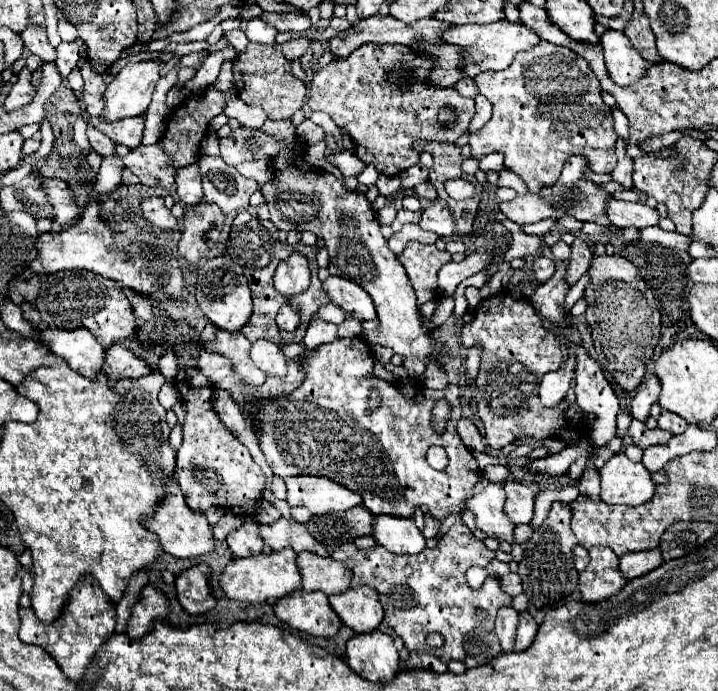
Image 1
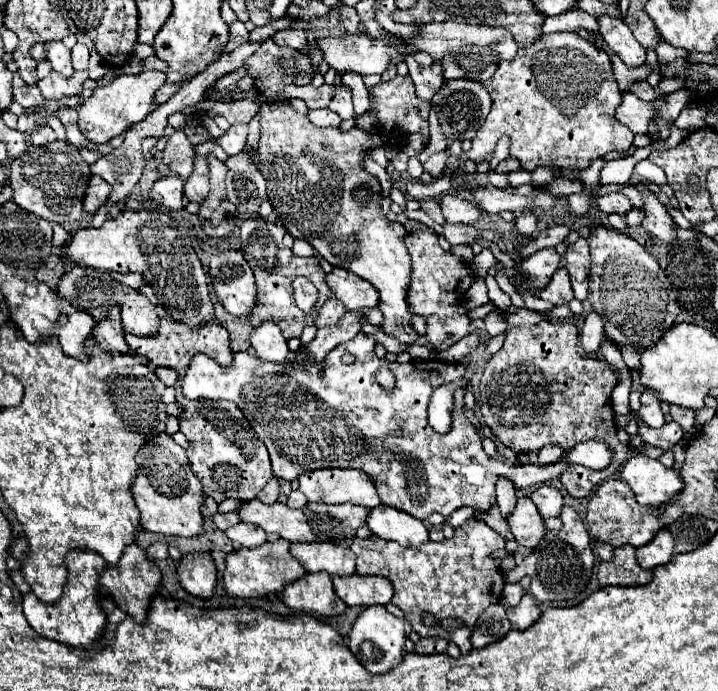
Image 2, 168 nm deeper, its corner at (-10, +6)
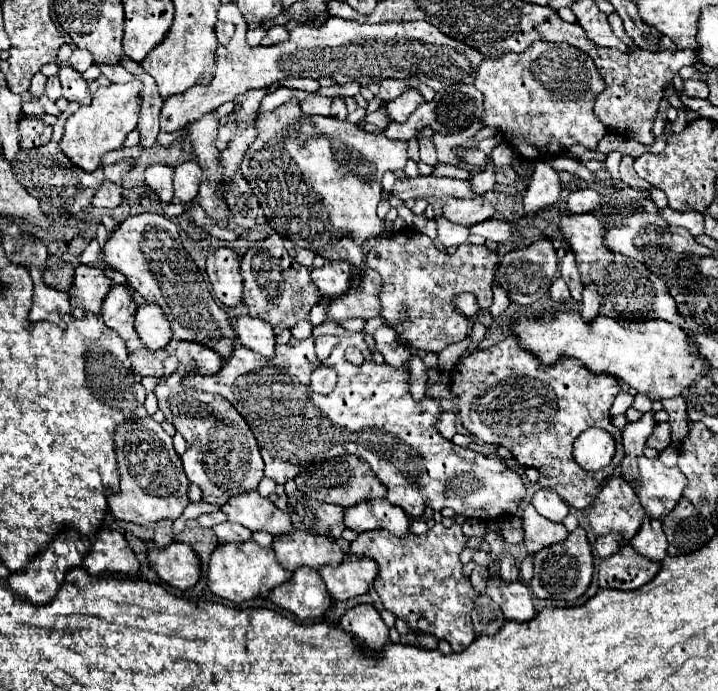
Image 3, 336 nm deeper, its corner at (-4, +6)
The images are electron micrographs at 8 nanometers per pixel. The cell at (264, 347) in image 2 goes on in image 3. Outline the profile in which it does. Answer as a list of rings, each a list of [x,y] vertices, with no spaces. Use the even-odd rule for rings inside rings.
[[[243,315],[243,317],[237,319],[235,331],[237,331],[243,347],[257,351],[263,357],[273,357],[273,353],[275,353],[275,333],[273,333],[269,323],[265,323],[263,319]]]

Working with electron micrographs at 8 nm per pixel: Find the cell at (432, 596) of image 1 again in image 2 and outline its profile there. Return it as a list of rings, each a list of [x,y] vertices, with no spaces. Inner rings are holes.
[[[467,519],[461,527],[457,527],[457,535],[453,539],[445,539],[443,543],[425,543],[421,547],[401,547],[395,541],[367,537],[367,539],[353,539],[351,549],[357,555],[357,573],[359,575],[381,575],[387,577],[393,587],[393,605],[403,609],[405,619],[411,623],[413,631],[421,637],[443,637],[455,643],[461,653],[469,653],[469,629],[475,625],[477,617],[491,605],[501,601],[501,593],[505,587],[505,577],[497,567],[491,551],[503,549],[505,539],[493,531],[487,523]],[[425,615],[433,615],[437,621],[455,617],[465,623],[463,629],[453,633],[445,633],[441,625],[427,627],[423,623]]]

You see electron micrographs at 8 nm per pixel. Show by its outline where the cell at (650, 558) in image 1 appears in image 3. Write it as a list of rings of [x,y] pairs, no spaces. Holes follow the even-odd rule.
[[[645,517],[637,535],[629,543],[631,547],[635,547],[635,551],[651,561],[663,561],[663,557],[667,555],[667,539],[659,519]]]

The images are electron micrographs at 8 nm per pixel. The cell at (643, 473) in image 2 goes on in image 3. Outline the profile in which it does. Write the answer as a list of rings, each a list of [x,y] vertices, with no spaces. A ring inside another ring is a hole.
[[[639,459],[641,481],[637,483],[637,497],[649,517],[661,519],[683,497],[687,477],[679,467],[667,467],[661,459]]]

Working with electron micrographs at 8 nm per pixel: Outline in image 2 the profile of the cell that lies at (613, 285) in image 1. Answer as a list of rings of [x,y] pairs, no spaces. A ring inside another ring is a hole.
[[[597,227],[589,235],[589,245],[591,245],[593,263],[589,269],[587,301],[603,319],[607,339],[611,339],[615,345],[619,345],[619,351],[621,351],[627,367],[631,371],[639,369],[639,351],[643,351],[643,347],[653,347],[659,341],[659,337],[663,337],[663,331],[673,325],[673,321],[679,313],[679,305],[677,305],[675,293],[671,291],[671,283],[665,277],[665,273],[661,271],[661,267],[657,265],[657,261],[653,259],[653,255],[649,255],[643,245],[639,245],[635,239],[631,239],[623,233],[617,233],[613,229],[605,229],[605,227]]]

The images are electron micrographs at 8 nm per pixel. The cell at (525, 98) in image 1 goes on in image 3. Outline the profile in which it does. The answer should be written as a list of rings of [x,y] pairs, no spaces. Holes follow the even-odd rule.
[[[537,41],[523,53],[483,59],[473,85],[485,97],[485,125],[499,129],[503,139],[525,161],[532,163],[565,155],[577,143],[597,149],[599,139],[607,133],[593,113],[593,103],[605,89],[605,83],[589,55],[567,43]]]

